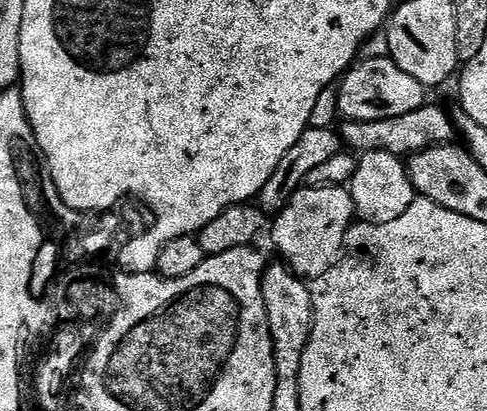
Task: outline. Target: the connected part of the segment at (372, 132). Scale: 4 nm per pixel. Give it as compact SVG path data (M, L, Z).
M429 101L415 113L406 113L404 117L387 117L387 121L342 122L339 134L342 144L353 153L386 151L398 157L412 157L423 149L442 147L444 143L452 144L455 139L455 124L448 110L445 112L443 108L436 107L433 101Z

